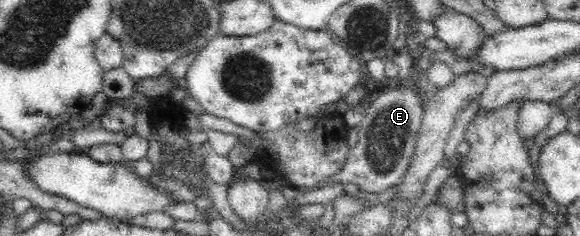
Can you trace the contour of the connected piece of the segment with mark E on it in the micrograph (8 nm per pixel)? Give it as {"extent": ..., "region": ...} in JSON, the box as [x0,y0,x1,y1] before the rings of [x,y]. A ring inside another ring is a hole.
{"extent":[316,86,423,196],"region":[[[401,86],[400,89],[381,92],[377,99],[369,101],[369,107],[363,113],[361,122],[358,125],[357,143],[355,147],[350,149],[345,165],[328,180],[316,183],[316,189],[337,183],[353,183],[353,185],[357,185],[360,192],[373,193],[373,195],[379,196],[383,191],[387,191],[389,187],[396,185],[409,167],[411,156],[415,151],[417,136],[421,129],[423,114],[423,99],[414,88]]]}

